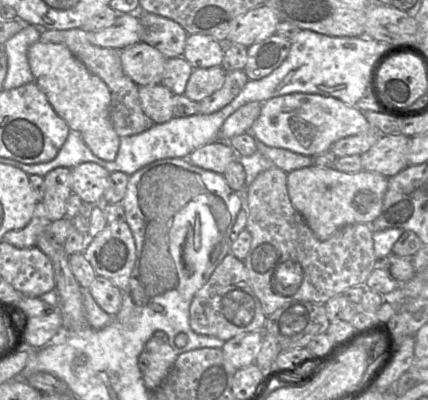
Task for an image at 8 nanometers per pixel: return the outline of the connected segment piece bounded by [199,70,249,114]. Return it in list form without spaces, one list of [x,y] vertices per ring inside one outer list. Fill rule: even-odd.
[[[244,70],[226,72],[221,87],[199,103],[199,114],[212,114],[224,108],[240,93],[248,80]]]

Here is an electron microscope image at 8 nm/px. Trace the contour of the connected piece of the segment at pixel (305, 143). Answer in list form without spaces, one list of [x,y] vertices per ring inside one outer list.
[[[297,92],[263,102],[260,115],[253,123],[250,133],[266,146],[315,156],[330,150],[342,138],[367,133],[371,129],[364,112],[356,106],[334,97]]]

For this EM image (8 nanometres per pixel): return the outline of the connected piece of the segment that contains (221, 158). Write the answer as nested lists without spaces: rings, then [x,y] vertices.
[[[217,140],[194,150],[187,159],[195,166],[223,174],[228,164],[236,160],[236,152],[229,141]]]

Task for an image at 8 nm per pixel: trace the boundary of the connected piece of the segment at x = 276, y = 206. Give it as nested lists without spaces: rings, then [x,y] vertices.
[[[276,166],[259,173],[248,188],[246,229],[251,234],[252,241],[243,261],[251,288],[266,317],[293,300],[325,304],[330,298],[342,294],[350,287],[364,285],[376,267],[377,258],[370,224],[347,225],[329,239],[320,241],[290,201],[287,173]]]

